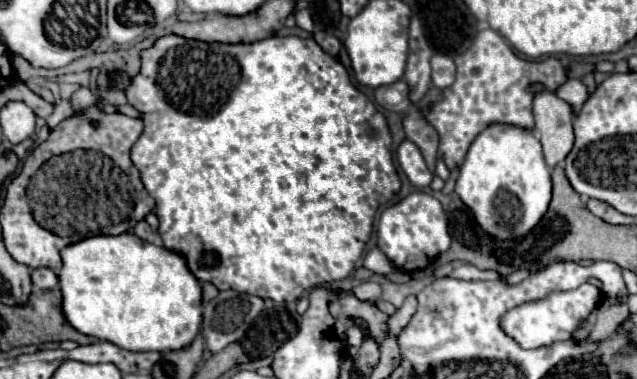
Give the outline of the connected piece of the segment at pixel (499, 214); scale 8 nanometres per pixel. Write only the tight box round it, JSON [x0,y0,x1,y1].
[455,125,551,241]

